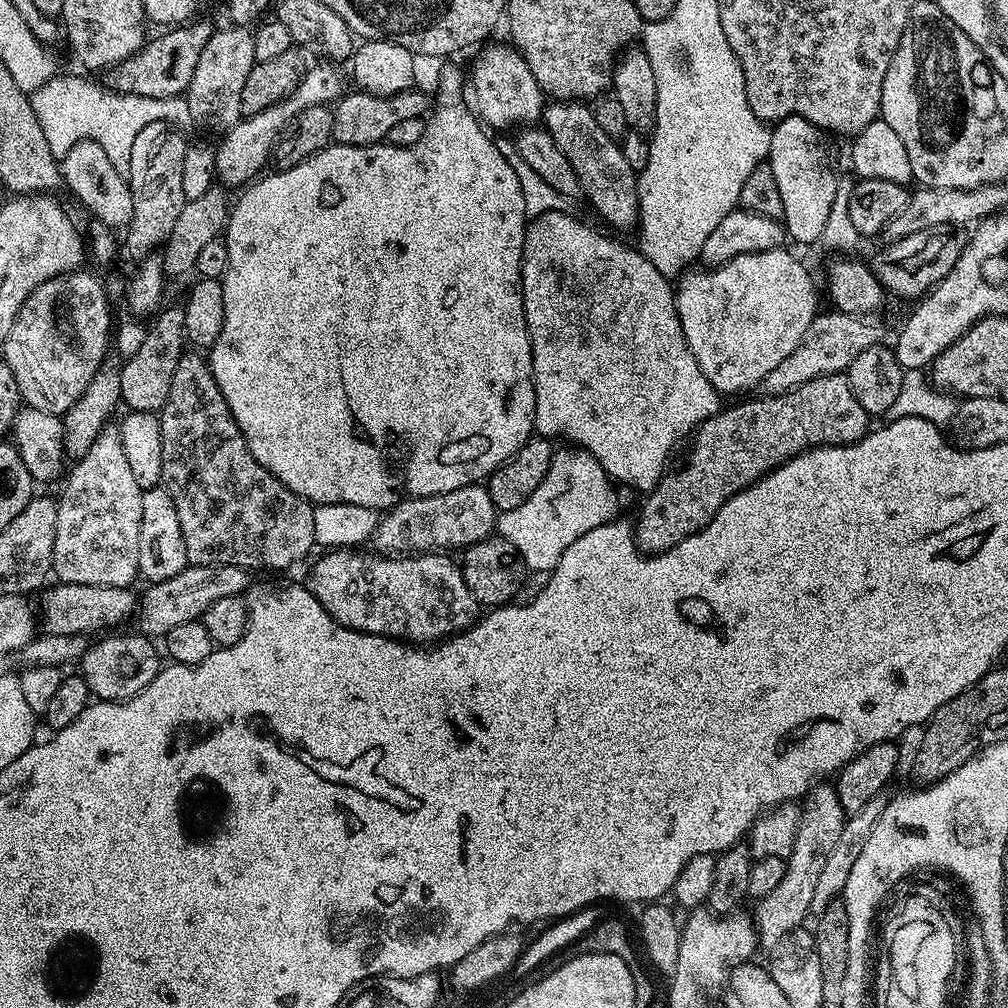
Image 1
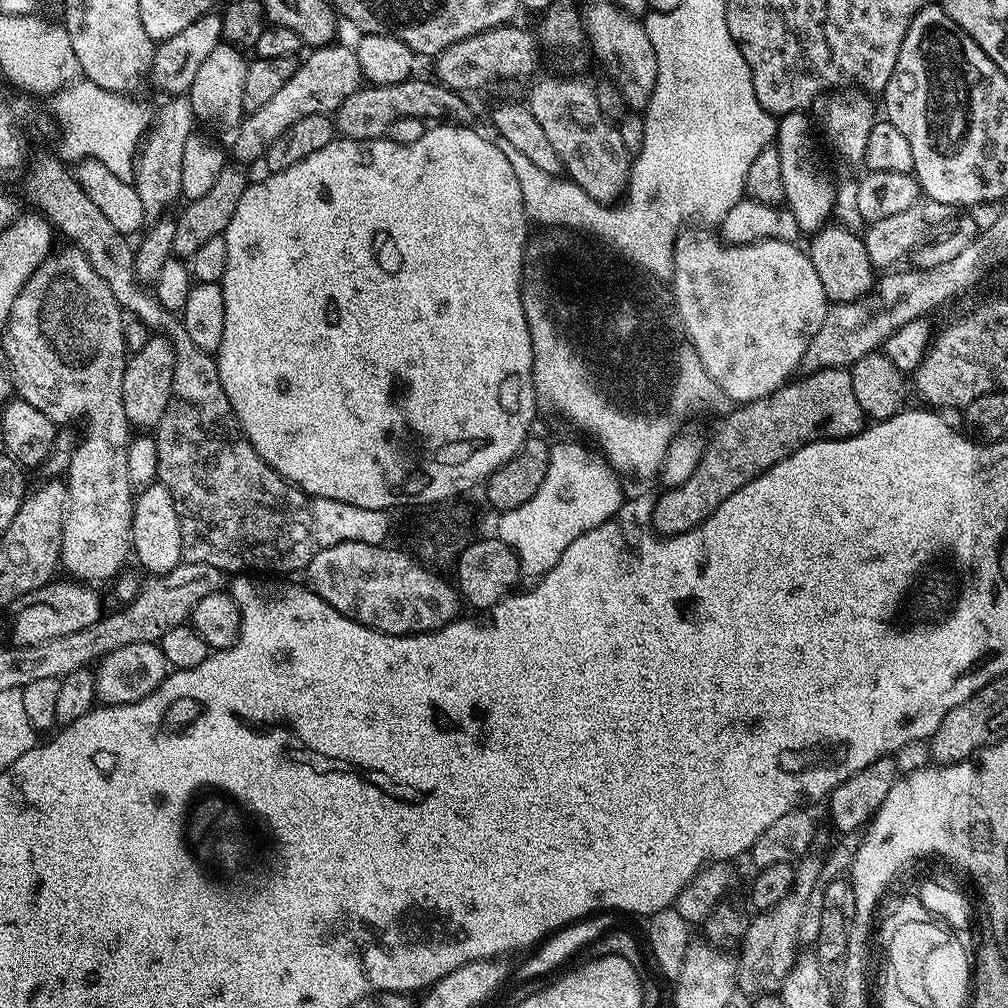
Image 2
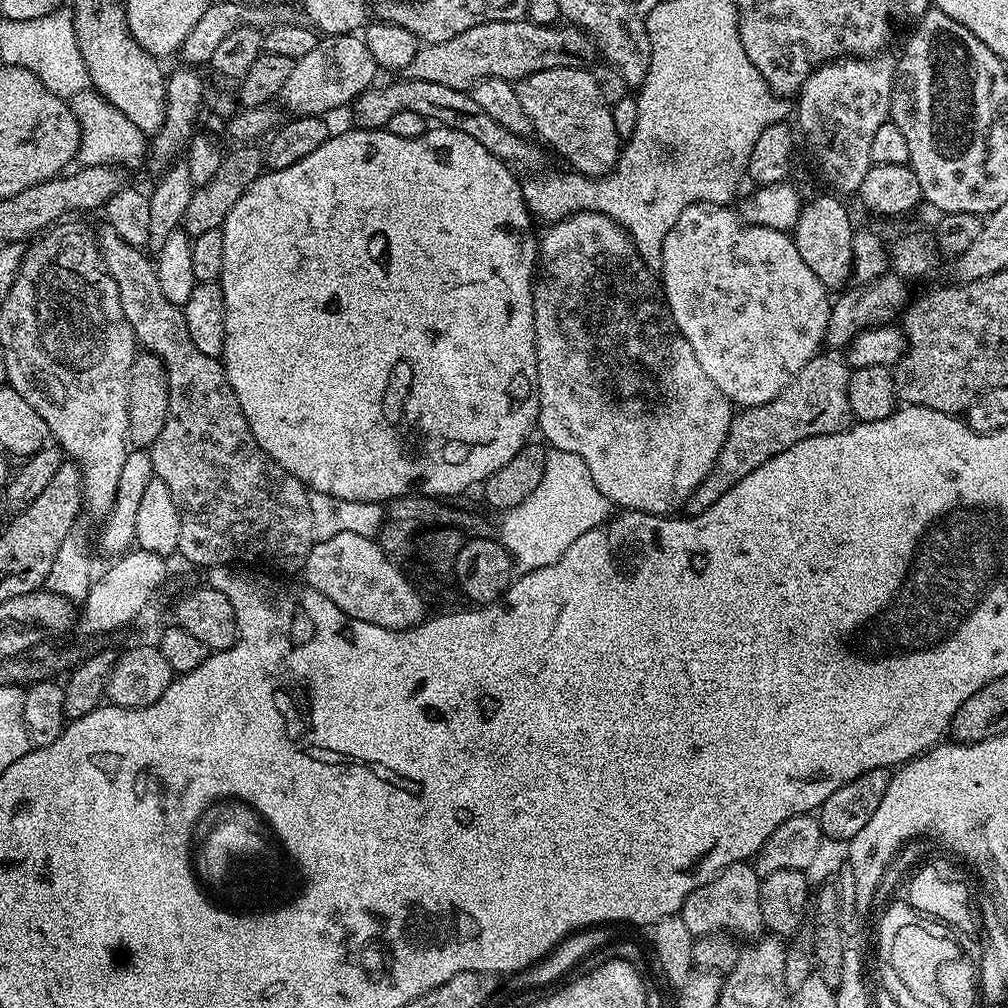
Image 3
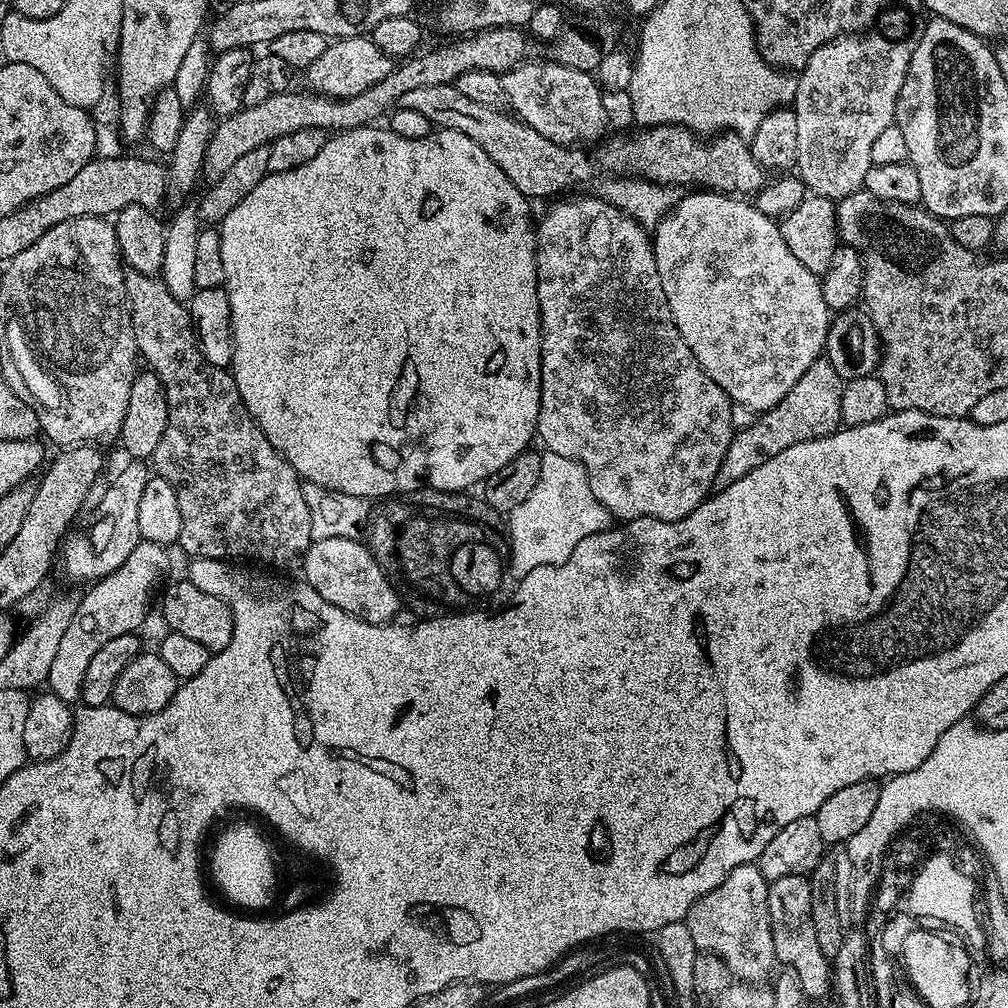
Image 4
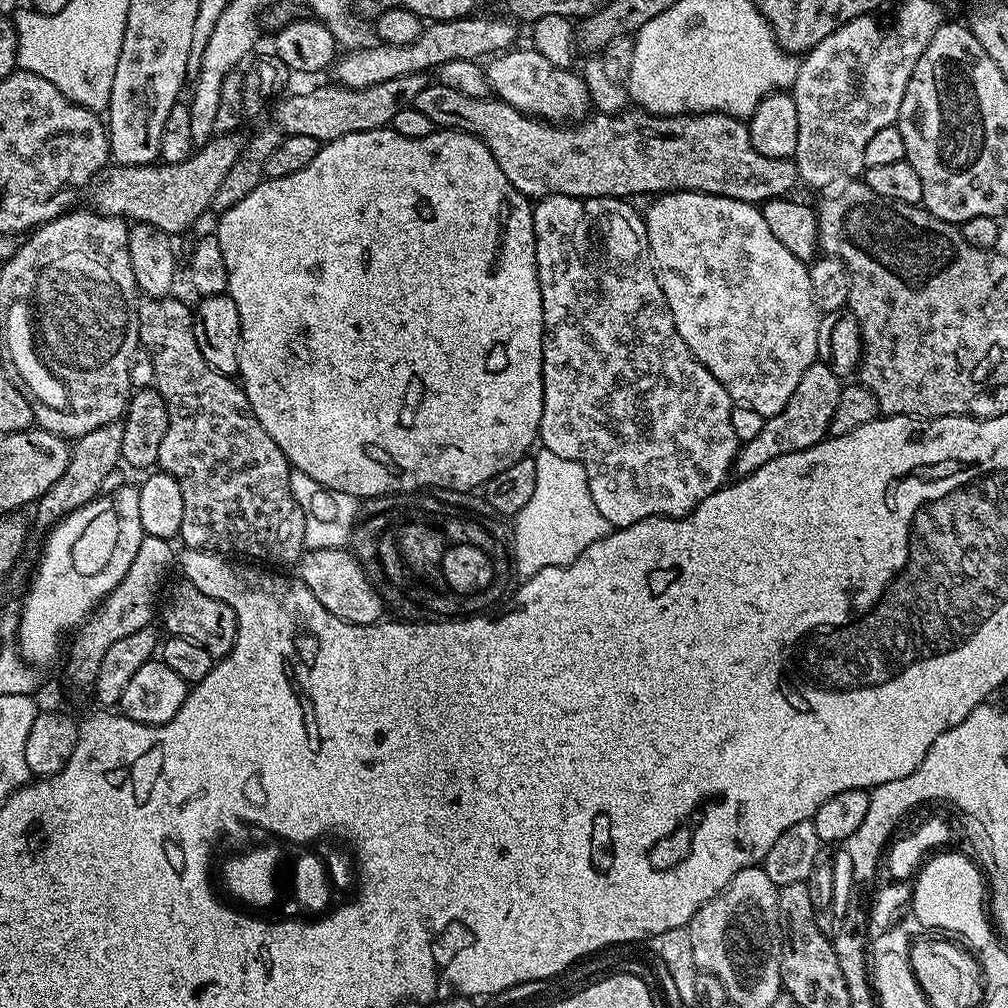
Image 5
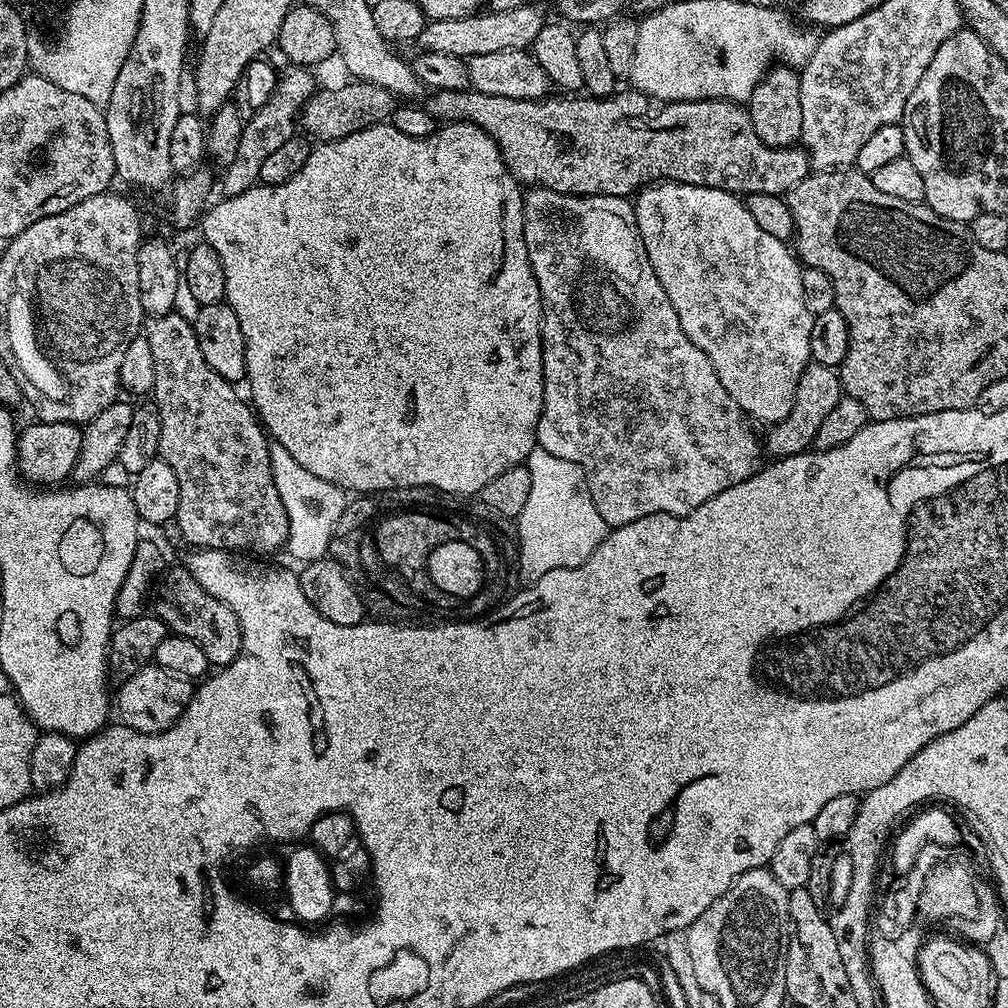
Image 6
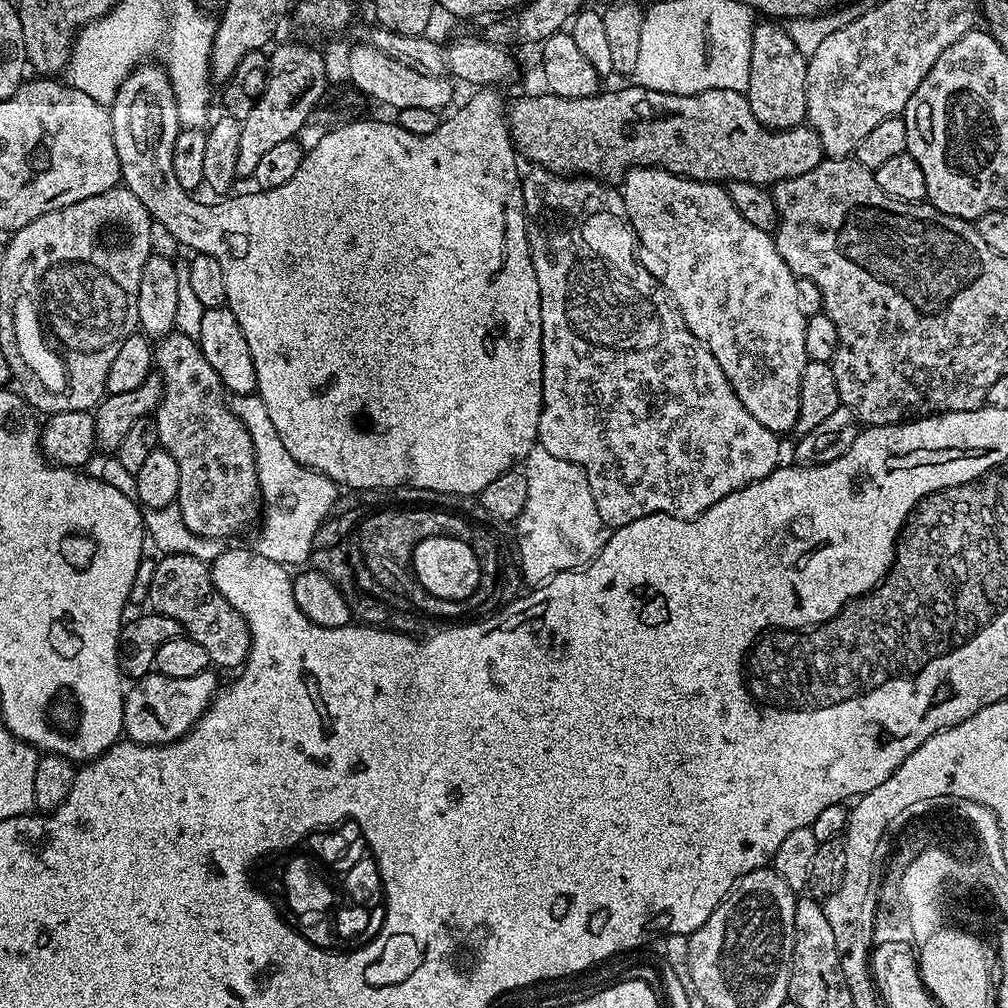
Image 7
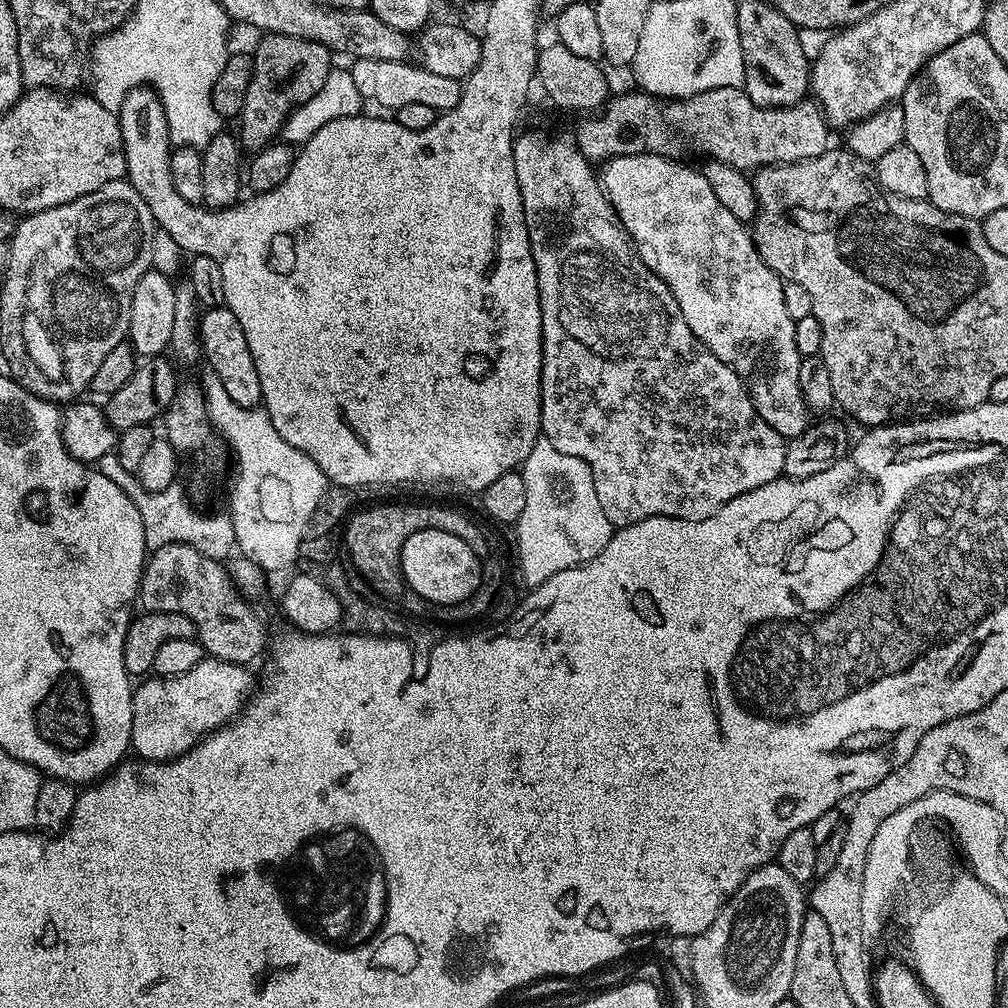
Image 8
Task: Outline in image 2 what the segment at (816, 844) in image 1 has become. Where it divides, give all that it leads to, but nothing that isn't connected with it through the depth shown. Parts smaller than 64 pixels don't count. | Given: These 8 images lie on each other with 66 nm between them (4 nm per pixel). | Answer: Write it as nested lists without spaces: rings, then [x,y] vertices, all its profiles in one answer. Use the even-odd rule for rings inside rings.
[[[809,854],[795,865],[796,877],[792,888],[772,908],[757,911],[748,921],[748,928],[738,951],[738,988],[742,993],[776,994],[779,993],[786,974],[798,955],[799,926],[803,911],[811,902],[811,894],[821,883],[822,860],[816,854]]]

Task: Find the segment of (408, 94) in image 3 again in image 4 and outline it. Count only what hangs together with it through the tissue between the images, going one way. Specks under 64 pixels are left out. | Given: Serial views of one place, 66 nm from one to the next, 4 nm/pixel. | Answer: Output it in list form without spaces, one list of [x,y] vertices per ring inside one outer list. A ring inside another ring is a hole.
[[[455,84],[418,86],[418,90],[402,94],[399,107],[415,110],[425,118],[430,118],[437,129],[458,130],[466,134],[466,138],[474,138],[474,142],[486,150],[490,162],[494,162],[494,166],[498,166],[498,170],[502,170],[502,174],[506,174],[506,178],[518,186],[520,193],[529,198],[556,196],[567,188],[586,183],[592,176],[592,160],[584,153],[587,151],[583,147],[550,142],[550,138],[542,138],[538,130],[515,115],[481,106],[471,98],[466,98]]]

